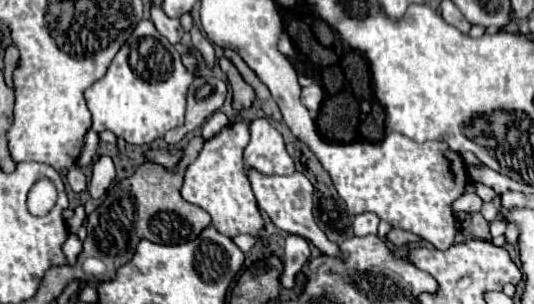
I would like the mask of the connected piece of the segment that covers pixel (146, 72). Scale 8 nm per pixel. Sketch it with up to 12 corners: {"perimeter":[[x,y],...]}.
{"perimeter":[[140,21],[86,91],[94,131],[150,145],[194,73]]}

